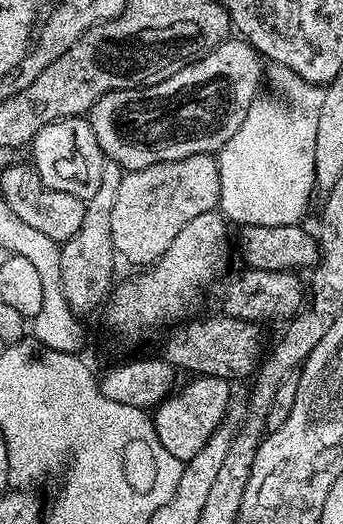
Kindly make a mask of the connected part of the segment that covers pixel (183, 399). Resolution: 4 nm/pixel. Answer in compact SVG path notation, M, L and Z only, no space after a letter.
M194 376L189 380L191 382L182 391L179 389L158 403L152 414L154 431L160 444L164 444L164 448L168 448L168 452L172 452L172 456L183 464L190 462L192 456L196 456L196 452L208 444L216 428L227 421L226 409L230 406L231 383L227 379Z

